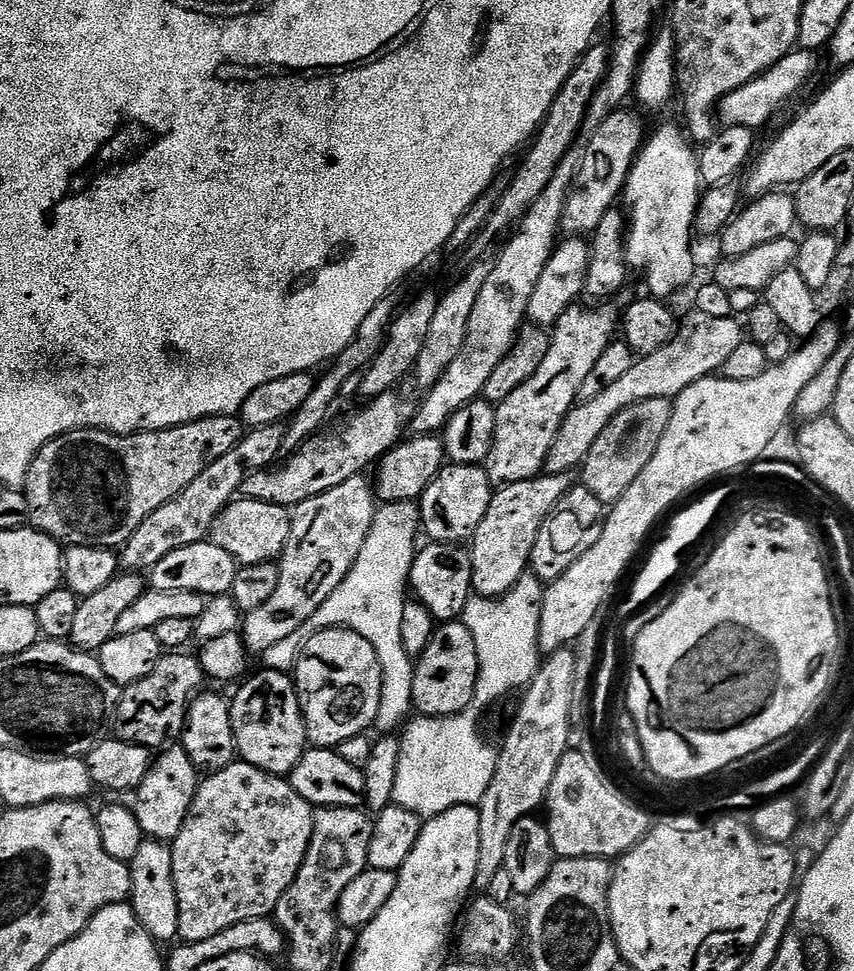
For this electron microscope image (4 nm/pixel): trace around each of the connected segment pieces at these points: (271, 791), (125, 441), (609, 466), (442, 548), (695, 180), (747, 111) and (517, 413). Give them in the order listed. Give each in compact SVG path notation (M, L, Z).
M237 762L226 766L226 770L218 770L205 775L196 787L194 802L188 811L188 817L184 819L182 830L176 839L171 841L170 847L174 858L174 890L178 894L178 937L183 943L193 944L202 942L202 938L214 938L221 930L227 930L229 926L238 926L238 922L246 922L250 918L271 917L278 906L278 898L286 894L286 890L294 882L302 862L306 858L306 850L310 846L312 837L313 805L307 804L294 790L294 786L285 777L275 776L266 770L258 770L254 766L243 762Z
M236 416L202 418L198 422L157 432L136 432L133 436L100 432L96 428L62 434L38 450L24 479L22 491L28 503L31 527L59 540L64 546L119 550L132 537L134 530L154 514L154 510L182 494L182 490L186 490L186 486L190 486L190 482L194 482L210 462L218 462L218 458L222 458L222 454L233 448L245 434L244 425Z
M646 398L646 402L634 402L626 406L614 418L610 418L610 426L598 434L594 446L590 446L590 454L586 454L578 476L582 486L598 498L606 506L619 502L622 494L630 490L634 478L646 470L650 458L654 458L654 450L658 450L658 442L662 442L662 434L666 434L666 426L670 426L673 401L666 398Z
M428 542L425 545L412 560L412 573L408 575L411 595L438 622L459 621L463 617L466 602L473 595L472 553L459 544Z
M664 124L653 136L651 133L647 137L640 155L632 164L622 193L623 203L628 203L627 211L630 213L630 223L626 228L628 267L635 271L637 268L648 279L648 288L652 291L649 293L656 298L668 298L692 272L692 232L694 233L696 211L700 209L702 195L700 161L697 153L690 147L685 133L681 129L680 132L672 124Z
M793 50L773 68L746 82L746 86L730 90L730 94L726 94L726 98L722 98L714 109L719 123L726 128L746 126L753 130L761 130L760 128L766 127L807 86L808 79L816 72L816 59L818 56L815 52Z
M608 306L580 307L568 308L558 318L558 322L552 325L550 335L547 337L546 358L542 358L542 363L539 364L538 370L534 370L534 375L527 382L522 382L522 386L518 386L518 390L514 390L514 394L510 394L510 398L495 405L494 442L490 446L490 454L486 461L488 479L492 481L493 485L503 486L514 482L526 482L544 472L546 454L550 452L550 446L554 444L558 426L562 426L566 414L571 410L572 405L577 403L582 390L582 382L588 377L590 370L594 370L598 358L602 358L602 350L606 350L606 346L613 343L614 336L611 336L611 332L612 327L615 324L617 327L618 324L617 313L615 316Z

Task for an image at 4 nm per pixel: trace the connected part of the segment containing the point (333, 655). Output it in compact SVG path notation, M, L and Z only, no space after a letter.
M327 628L314 634L314 638L306 642L302 654L296 660L294 683L309 745L334 750L346 742L346 738L367 733L375 725L378 706L382 702L382 670L378 654L374 654L374 646L370 646L362 634L349 628Z

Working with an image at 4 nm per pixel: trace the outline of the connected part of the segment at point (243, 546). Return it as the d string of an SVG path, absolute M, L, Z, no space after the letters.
M247 500L228 505L214 518L211 528L210 539L214 546L222 546L226 554L230 554L237 562L237 565L266 564L275 561L284 553L286 538L290 538L290 526L292 525L292 512L280 504L258 502Z

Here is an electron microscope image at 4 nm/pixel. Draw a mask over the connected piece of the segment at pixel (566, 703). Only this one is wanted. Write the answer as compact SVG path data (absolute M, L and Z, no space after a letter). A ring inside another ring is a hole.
M565 646L559 648L556 652L547 653L543 657L540 669L534 674L531 684L528 685L526 691L523 693L524 701L520 704L520 709L516 712L516 717L512 720L512 725L508 728L508 737L504 740L504 745L499 745L498 755L496 758L496 769L494 770L494 778L490 778L490 786L486 786L486 794L482 794L479 802L480 821L478 822L478 874L476 875L476 888L480 890L487 890L490 886L490 881L497 876L498 870L504 868L504 859L506 858L506 842L510 842L510 830L514 830L514 822L518 822L523 816L533 815L537 810L536 807L543 805L548 798L548 791L550 790L550 782L554 782L554 770L558 770L558 762L562 762L565 752L569 751L568 735L573 728L574 723L571 720L573 712L571 703L574 702L574 682L575 682L575 666L576 653L571 647Z

